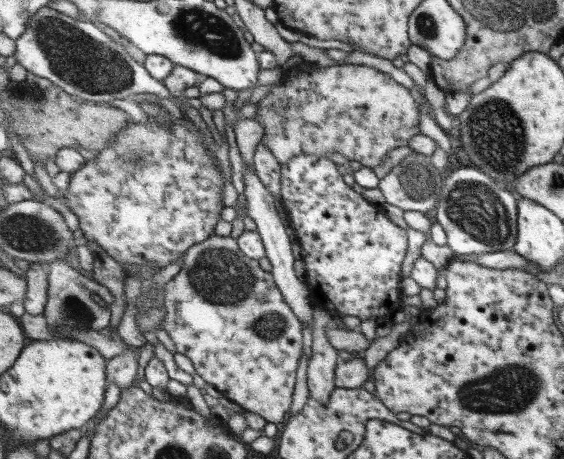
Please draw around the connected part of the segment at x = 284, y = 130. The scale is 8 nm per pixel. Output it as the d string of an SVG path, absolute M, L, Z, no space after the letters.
M305 63L299 66L296 77L283 75L282 80L273 84L255 107L255 118L265 125L265 138L261 142L273 151L281 164L295 156L325 157L327 152L338 152L347 160L355 160L362 166L378 171L391 150L399 146L409 147L409 140L421 135L421 111L428 110L426 105L415 100L405 85L371 66L338 65L323 69Z

